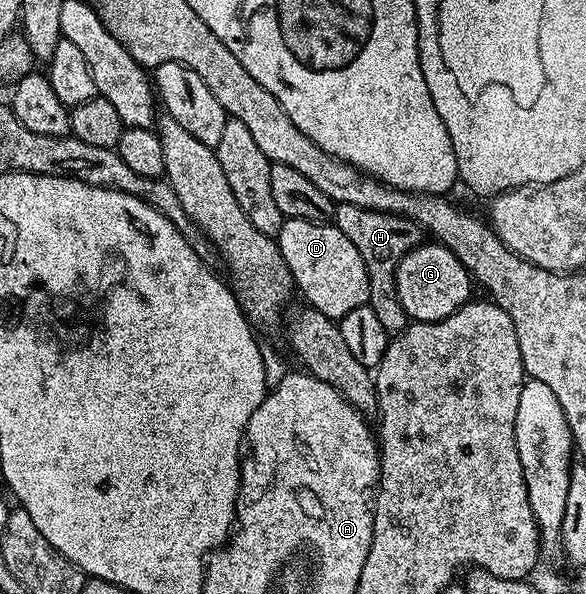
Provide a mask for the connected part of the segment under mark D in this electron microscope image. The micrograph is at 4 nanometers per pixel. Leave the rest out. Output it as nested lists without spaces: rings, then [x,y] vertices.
[[[284,219],[277,237],[277,243],[285,262],[291,271],[296,289],[301,293],[308,305],[330,320],[338,322],[349,310],[357,310],[357,306],[369,301],[369,274],[365,270],[365,262],[361,254],[357,254],[357,246],[341,234],[334,223],[314,224],[304,220]]]

